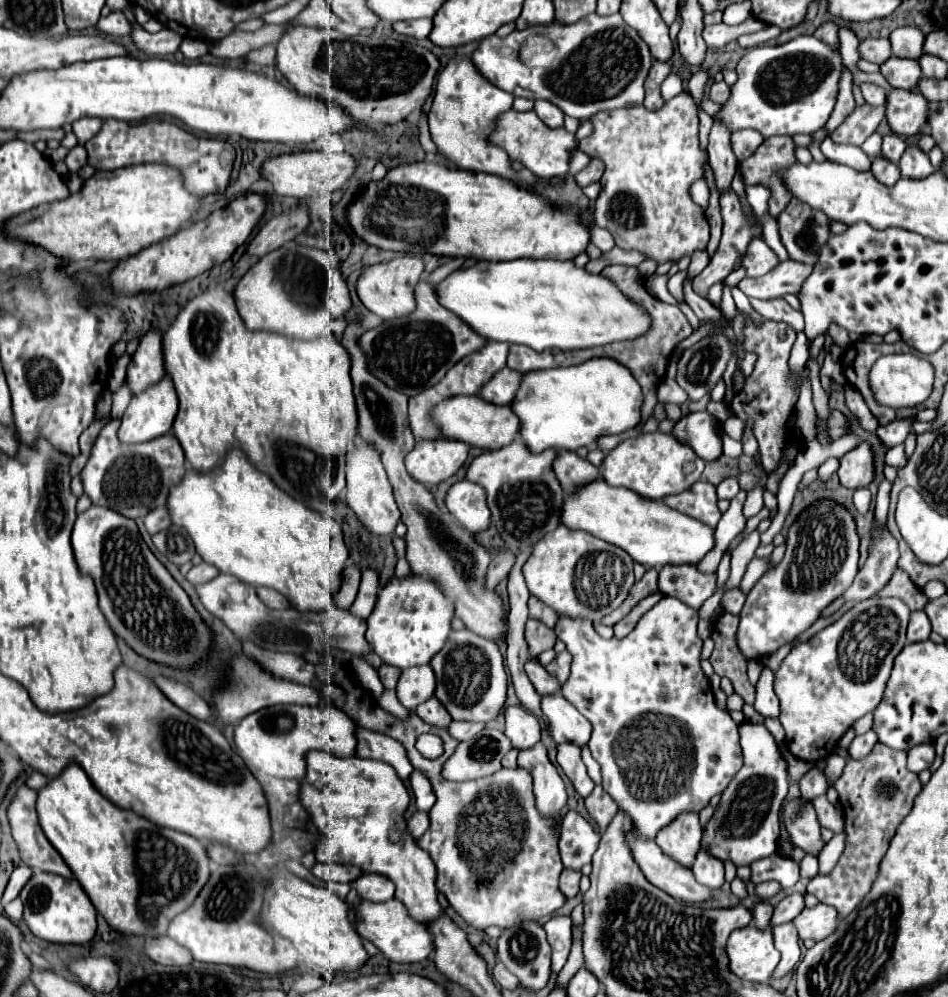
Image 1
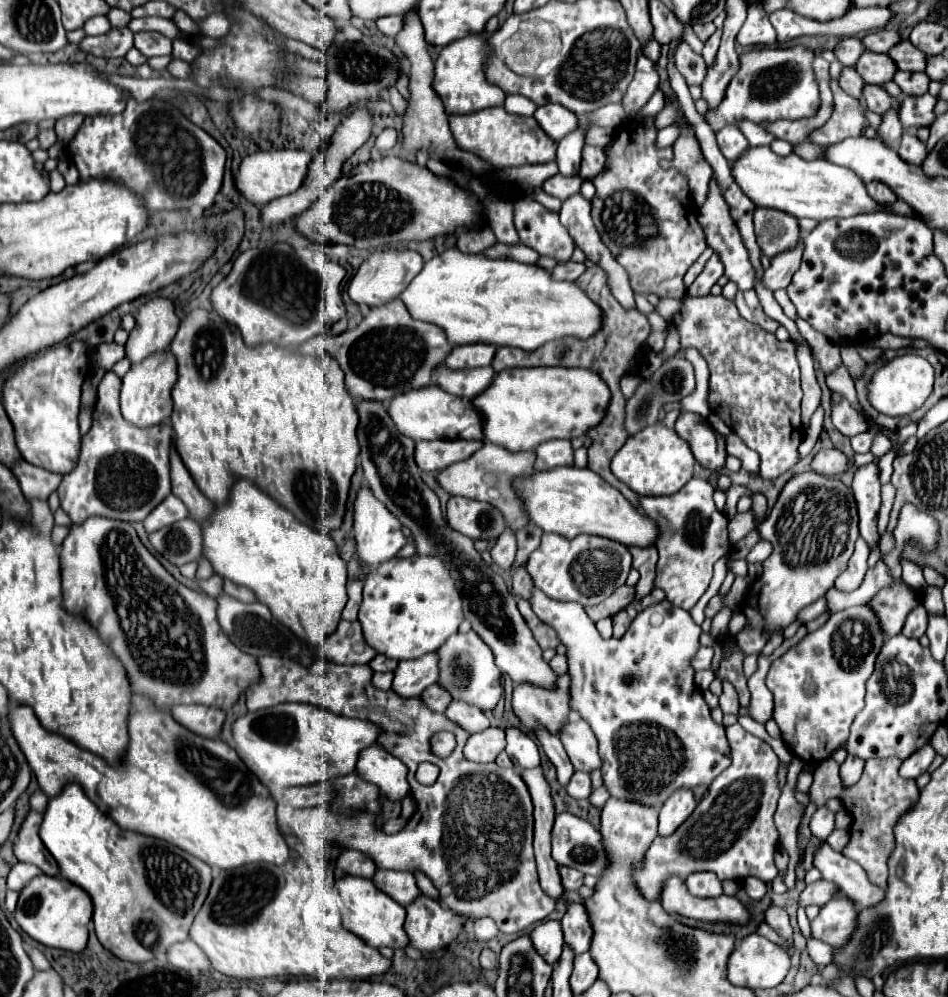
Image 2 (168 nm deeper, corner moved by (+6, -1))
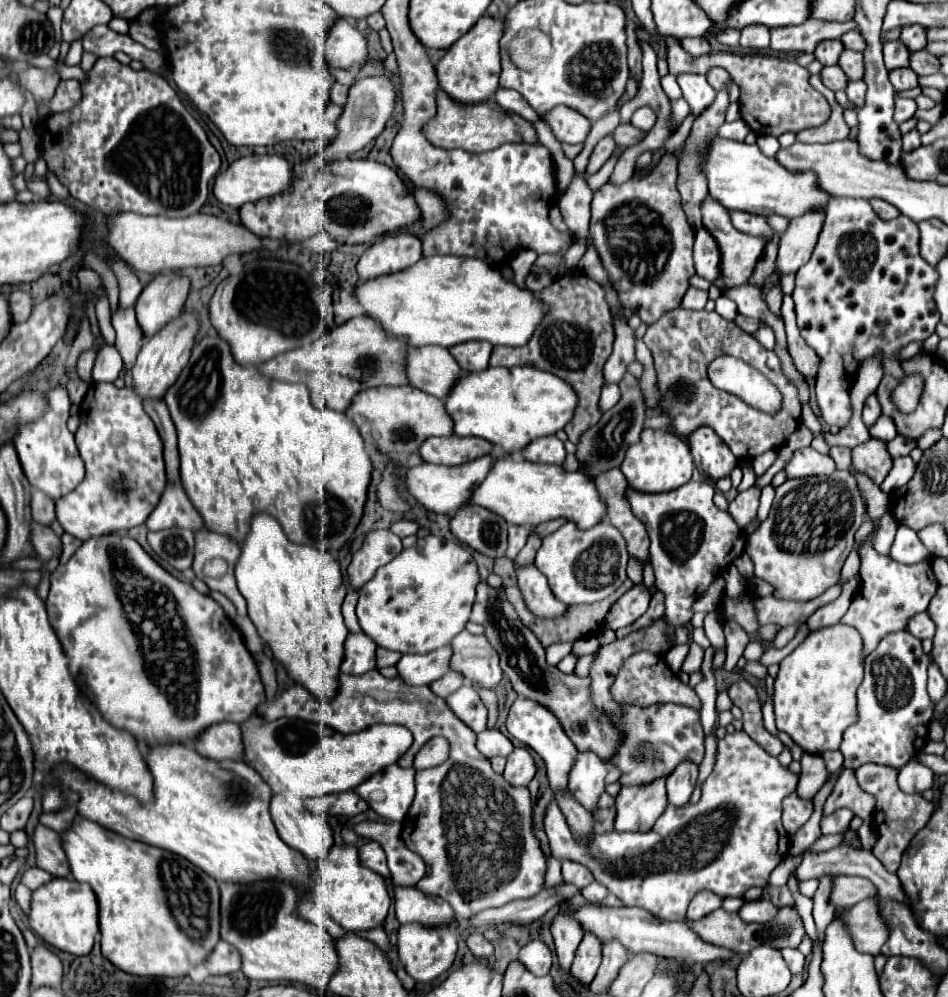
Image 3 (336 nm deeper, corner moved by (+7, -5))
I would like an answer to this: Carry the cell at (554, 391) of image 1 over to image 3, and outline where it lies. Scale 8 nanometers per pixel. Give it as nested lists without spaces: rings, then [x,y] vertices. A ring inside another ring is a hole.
[[[512,366],[510,370],[486,368],[482,374],[466,374],[464,382],[460,382],[450,392],[450,398],[446,398],[446,408],[454,420],[454,432],[458,436],[478,436],[492,442],[494,446],[500,446],[506,454],[518,454],[532,440],[552,436],[558,430],[564,430],[564,426],[574,418],[574,412],[578,408],[578,394],[562,378],[532,366]]]

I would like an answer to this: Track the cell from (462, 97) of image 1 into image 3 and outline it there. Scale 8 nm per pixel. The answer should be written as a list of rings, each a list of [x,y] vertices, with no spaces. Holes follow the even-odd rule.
[[[482,16],[478,24],[466,32],[436,64],[436,76],[440,88],[460,104],[476,104],[490,100],[498,90],[500,76],[500,46],[498,40],[502,36],[502,18]]]

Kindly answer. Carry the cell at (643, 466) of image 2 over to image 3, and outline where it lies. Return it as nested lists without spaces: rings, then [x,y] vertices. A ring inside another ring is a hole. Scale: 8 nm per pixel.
[[[644,430],[640,436],[640,442],[632,444],[626,450],[626,458],[620,464],[622,474],[628,480],[628,486],[638,492],[670,492],[674,488],[680,488],[686,484],[692,476],[694,462],[690,448],[686,446],[684,440],[662,432],[662,430]]]

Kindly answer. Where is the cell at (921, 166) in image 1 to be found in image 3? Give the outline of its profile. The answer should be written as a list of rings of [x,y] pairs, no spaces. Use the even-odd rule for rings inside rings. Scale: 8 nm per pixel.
[[[912,130],[912,132],[904,134],[904,136],[902,136],[902,144],[904,144],[904,152],[912,152],[912,150],[916,150],[918,146],[922,146],[922,144],[920,144],[920,134],[918,134],[918,130]]]

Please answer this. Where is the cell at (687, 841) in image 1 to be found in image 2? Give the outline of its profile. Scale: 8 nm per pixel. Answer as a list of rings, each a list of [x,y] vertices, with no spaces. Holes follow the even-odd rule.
[[[675,790],[675,794],[671,794],[671,798],[667,798],[667,802],[661,806],[659,834],[661,836],[673,834],[695,810],[695,806],[697,800],[693,796],[693,790]]]

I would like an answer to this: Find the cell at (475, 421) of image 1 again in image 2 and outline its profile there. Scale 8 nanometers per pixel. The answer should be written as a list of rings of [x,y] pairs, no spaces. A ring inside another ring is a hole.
[[[437,384],[423,386],[419,390],[411,390],[407,394],[395,396],[387,404],[387,412],[395,422],[397,430],[419,442],[419,440],[439,440],[439,438],[465,438],[465,440],[483,440],[483,420],[471,400],[447,394]]]

